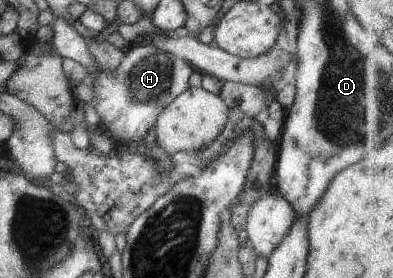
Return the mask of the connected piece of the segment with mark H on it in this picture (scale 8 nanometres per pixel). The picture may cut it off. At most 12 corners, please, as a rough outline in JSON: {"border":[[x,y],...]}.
{"border":[[54,17],[54,46],[86,66],[103,132],[140,148],[190,87],[188,61],[143,41],[103,69]]}

